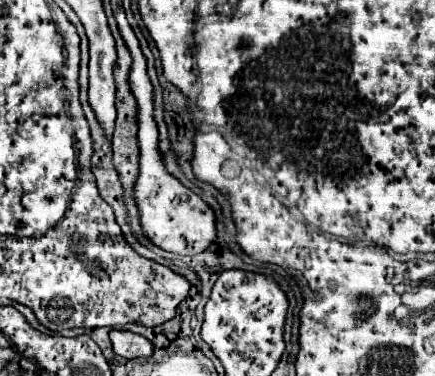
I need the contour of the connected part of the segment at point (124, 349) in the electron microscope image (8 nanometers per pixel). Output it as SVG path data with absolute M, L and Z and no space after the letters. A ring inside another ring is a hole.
M113 329L109 333L109 339L113 343L113 353L123 359L135 359L135 357L149 357L153 353L151 341L147 341L141 335L129 333L129 331L117 331Z

